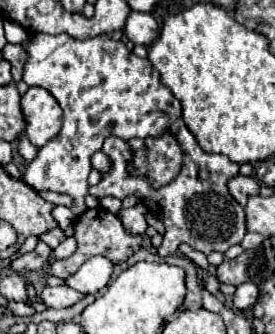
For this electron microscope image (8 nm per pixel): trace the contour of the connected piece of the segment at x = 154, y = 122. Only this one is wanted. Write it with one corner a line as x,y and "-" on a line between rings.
38,33
28,43
28,63
24,67
24,81
32,87
44,87
50,91
64,111
64,123
60,133
50,139
44,147
38,149
36,159
28,165
24,173
24,181
36,191
56,191
74,197
74,215
82,215
86,211
84,195
88,193
88,173
92,169
90,157
92,153
102,149
102,141
110,135
116,135
126,141
126,137
148,137
154,133
162,133
162,129
170,129
172,121
182,113
180,101
160,83
158,73
152,69
148,59
136,57
122,41
110,41
106,35
98,35
86,41
72,39
70,35
44,35

